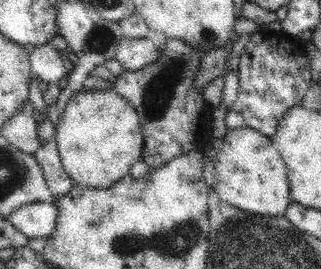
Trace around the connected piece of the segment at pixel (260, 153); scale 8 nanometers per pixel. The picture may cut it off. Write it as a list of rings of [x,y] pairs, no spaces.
[[[250,127],[227,128],[220,149],[212,157],[216,170],[213,191],[220,200],[249,213],[285,214],[292,202],[287,166],[269,136]]]

